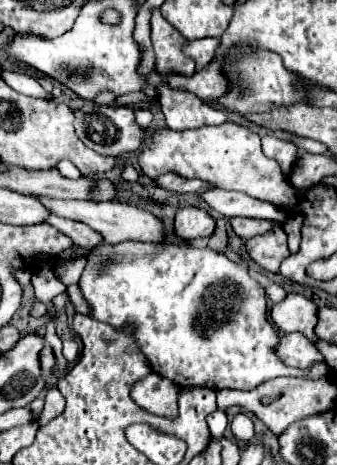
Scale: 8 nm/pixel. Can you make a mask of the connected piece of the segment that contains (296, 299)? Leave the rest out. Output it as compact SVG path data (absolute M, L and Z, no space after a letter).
M290 292L286 294L286 298L278 304L272 306L270 310L270 320L272 324L284 332L302 332L312 344L318 342L316 334L314 334L314 326L318 322L318 312L316 312L316 304L312 300L308 300L304 294L296 294Z

